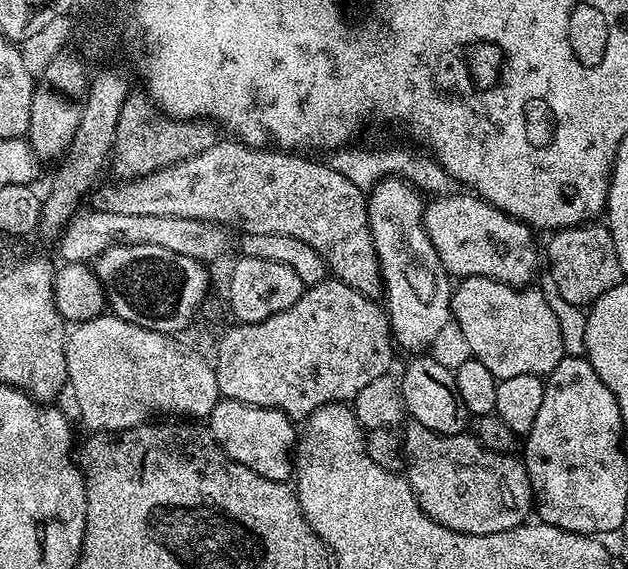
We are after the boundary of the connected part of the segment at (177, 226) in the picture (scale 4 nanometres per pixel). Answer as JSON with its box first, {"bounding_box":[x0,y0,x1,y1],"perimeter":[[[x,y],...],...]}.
{"bounding_box":[57,209,230,262],"perimeter":[[[88,209],[77,212],[60,231],[57,248],[60,259],[66,262],[91,262],[103,251],[129,244],[157,244],[178,255],[209,262],[229,244],[230,232],[224,225],[181,217],[141,216],[141,214],[114,214]]]}

